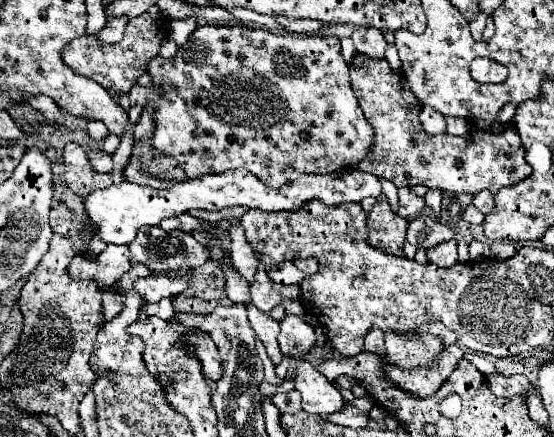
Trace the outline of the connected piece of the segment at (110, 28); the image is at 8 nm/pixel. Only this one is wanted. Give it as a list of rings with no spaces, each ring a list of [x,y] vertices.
[[[119,16],[119,18],[113,18],[105,24],[103,30],[97,32],[97,38],[103,42],[103,44],[117,44],[123,40],[123,32],[125,32],[125,26],[127,26],[127,16]]]

